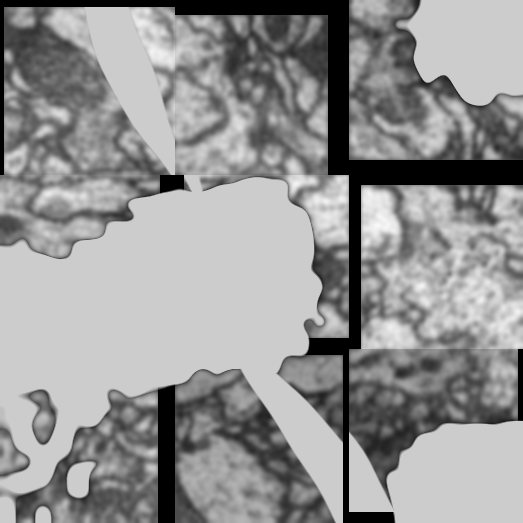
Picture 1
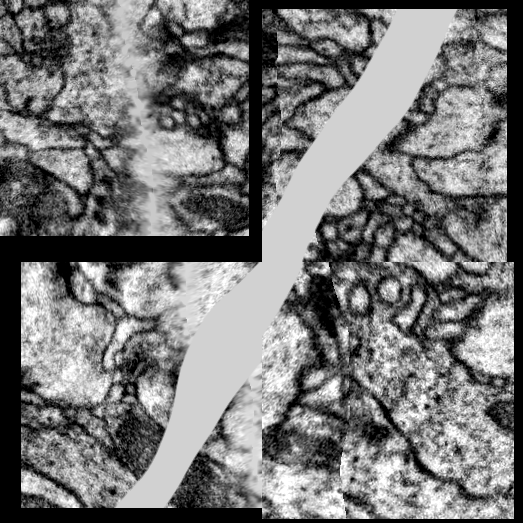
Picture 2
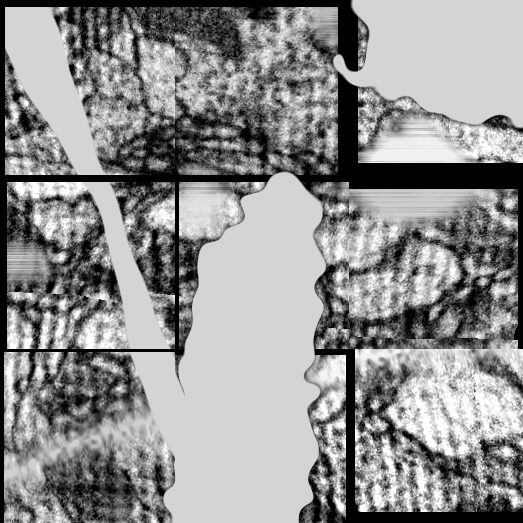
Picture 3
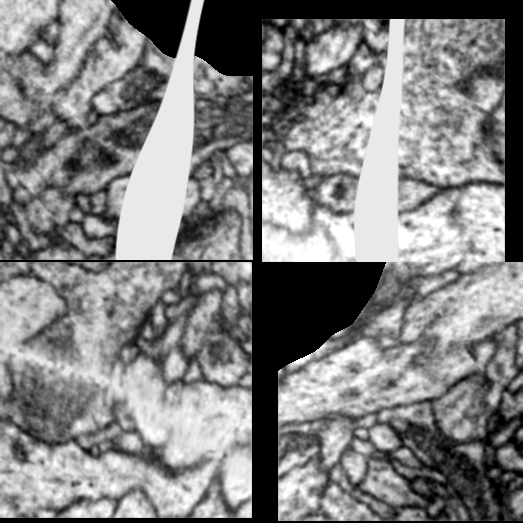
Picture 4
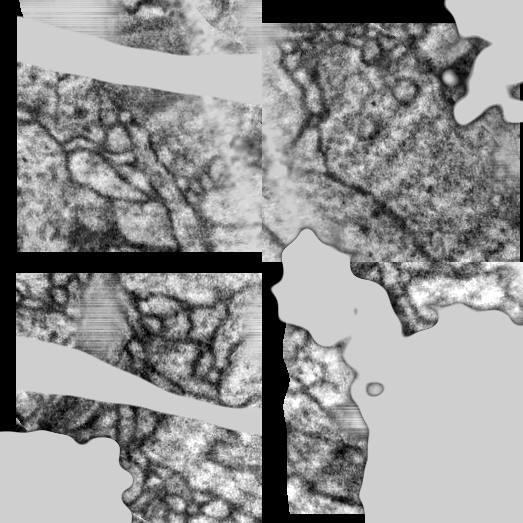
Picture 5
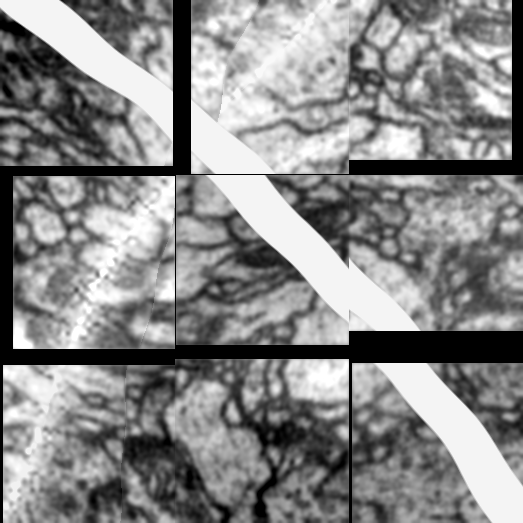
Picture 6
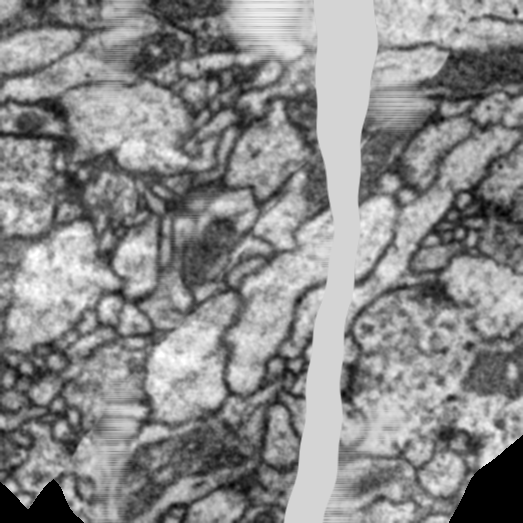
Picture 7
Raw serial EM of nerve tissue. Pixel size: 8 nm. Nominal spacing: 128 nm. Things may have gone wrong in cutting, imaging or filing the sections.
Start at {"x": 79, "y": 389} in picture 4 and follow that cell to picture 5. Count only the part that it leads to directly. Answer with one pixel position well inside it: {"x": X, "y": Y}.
{"x": 189, "y": 124}

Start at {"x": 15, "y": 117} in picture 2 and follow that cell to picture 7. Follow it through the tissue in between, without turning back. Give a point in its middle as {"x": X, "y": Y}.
{"x": 464, "y": 167}

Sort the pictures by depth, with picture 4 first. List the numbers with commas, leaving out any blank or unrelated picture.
4, 5, 2, 3, 7, 6, 1

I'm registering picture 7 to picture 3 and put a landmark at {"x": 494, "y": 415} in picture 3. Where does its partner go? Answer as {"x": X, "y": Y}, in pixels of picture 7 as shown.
{"x": 1, "y": 317}

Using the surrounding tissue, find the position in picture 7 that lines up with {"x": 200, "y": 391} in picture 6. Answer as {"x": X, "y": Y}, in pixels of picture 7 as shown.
{"x": 149, "y": 136}

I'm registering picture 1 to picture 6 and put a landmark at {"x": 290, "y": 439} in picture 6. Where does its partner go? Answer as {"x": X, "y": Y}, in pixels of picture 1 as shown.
{"x": 282, "y": 453}

